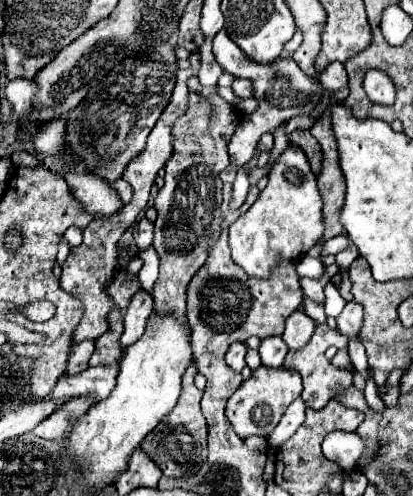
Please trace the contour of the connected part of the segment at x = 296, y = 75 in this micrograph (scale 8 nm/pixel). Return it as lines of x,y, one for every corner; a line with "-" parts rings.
219,31
217,37
213,39
213,55
223,71
239,79
249,79
253,83
253,97
259,101
257,109
251,115
245,115
241,119
241,123
237,125
237,131
233,133
229,141
229,159
233,165
237,167
245,165
253,157
253,149
257,147
261,135
275,131
279,125
287,123
291,117
297,117
297,115
311,115
315,119
321,117
323,111
317,111
317,103
321,103
323,95
329,91
321,85
319,79
309,77
305,71
301,71
301,67
291,57
277,59
269,65
255,63
229,39
225,31

